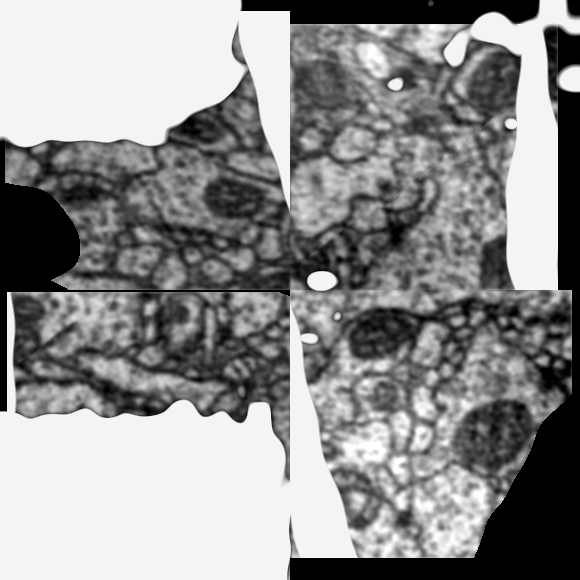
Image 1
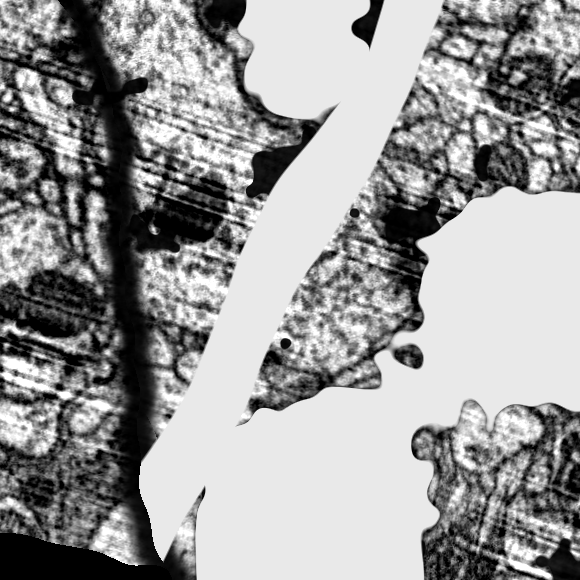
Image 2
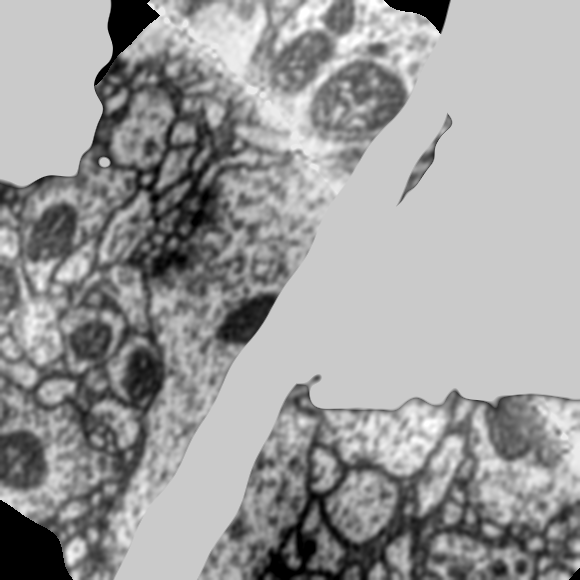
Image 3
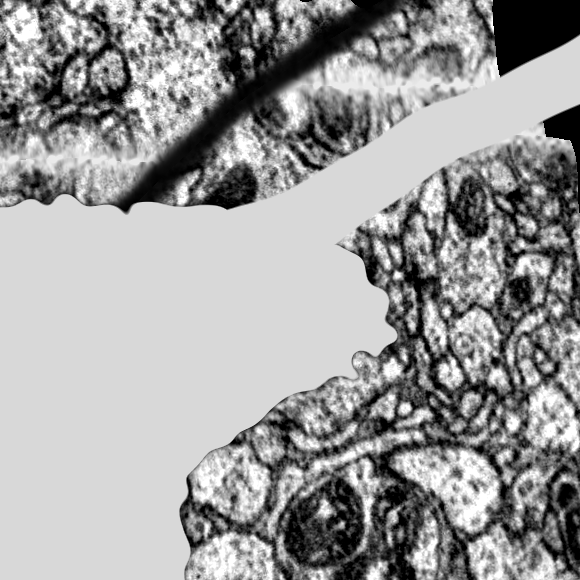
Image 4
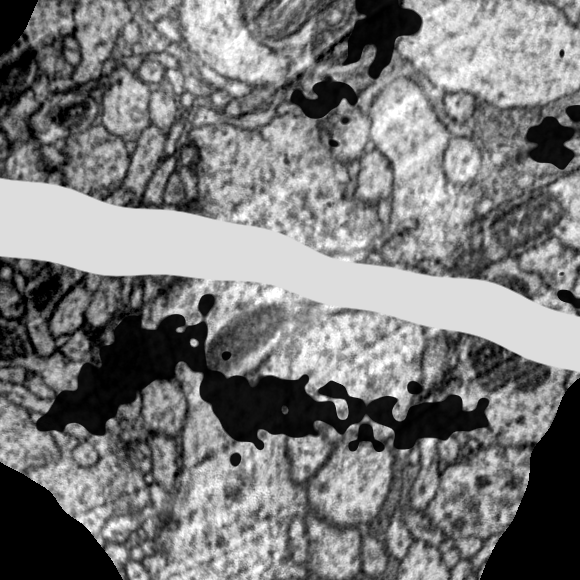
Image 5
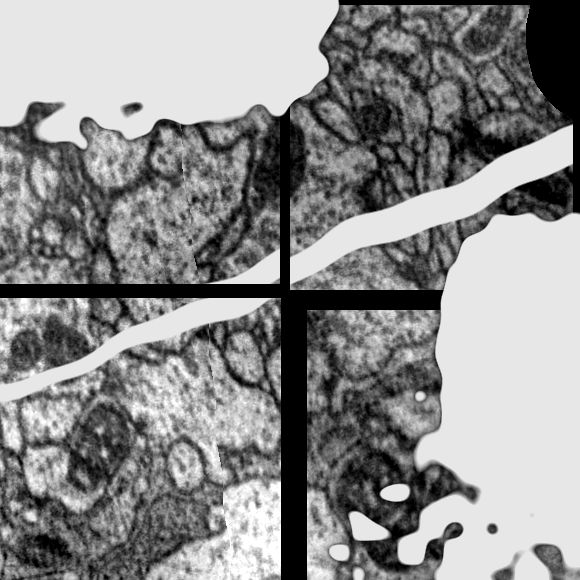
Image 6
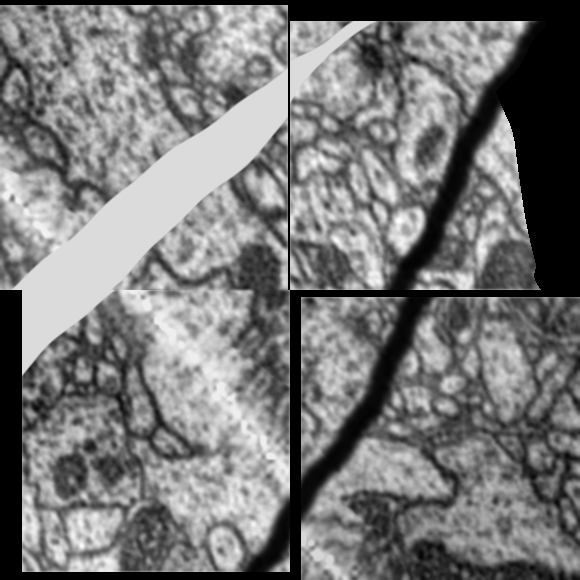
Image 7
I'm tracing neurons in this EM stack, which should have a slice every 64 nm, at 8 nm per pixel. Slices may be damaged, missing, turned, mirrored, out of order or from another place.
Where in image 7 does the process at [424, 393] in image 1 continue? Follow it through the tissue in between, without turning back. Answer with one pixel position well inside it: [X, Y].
[294, 131]

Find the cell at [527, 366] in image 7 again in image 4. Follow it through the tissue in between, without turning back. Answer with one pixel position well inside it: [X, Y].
[553, 422]

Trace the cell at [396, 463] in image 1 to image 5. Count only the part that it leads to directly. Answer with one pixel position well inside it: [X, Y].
[35, 383]

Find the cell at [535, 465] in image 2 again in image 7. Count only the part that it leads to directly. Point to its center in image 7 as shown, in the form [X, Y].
[547, 485]

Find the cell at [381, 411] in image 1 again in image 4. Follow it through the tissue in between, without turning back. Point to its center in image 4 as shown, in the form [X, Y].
[337, 115]

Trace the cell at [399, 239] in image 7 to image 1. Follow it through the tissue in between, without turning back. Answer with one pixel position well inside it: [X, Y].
[260, 164]

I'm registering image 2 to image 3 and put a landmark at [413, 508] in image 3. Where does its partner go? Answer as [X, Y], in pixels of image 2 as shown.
[88, 172]

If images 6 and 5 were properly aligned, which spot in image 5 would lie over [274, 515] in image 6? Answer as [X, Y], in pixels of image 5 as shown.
[431, 39]

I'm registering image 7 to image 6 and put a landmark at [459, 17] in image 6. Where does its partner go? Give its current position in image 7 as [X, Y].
[386, 138]

